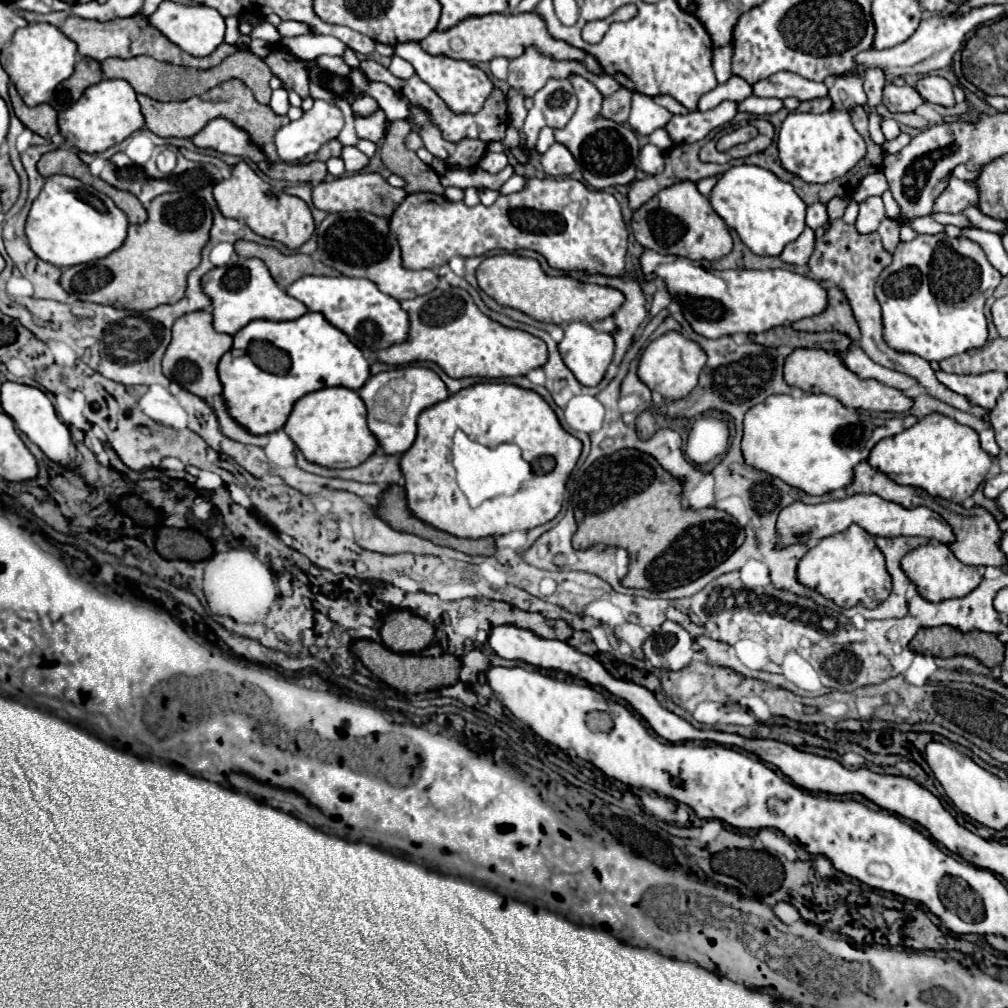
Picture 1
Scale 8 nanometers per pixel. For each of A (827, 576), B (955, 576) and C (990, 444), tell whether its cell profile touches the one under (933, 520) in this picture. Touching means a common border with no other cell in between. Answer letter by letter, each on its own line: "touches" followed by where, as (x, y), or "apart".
A: touches (845, 530)
B: touches (940, 542)
C: apart

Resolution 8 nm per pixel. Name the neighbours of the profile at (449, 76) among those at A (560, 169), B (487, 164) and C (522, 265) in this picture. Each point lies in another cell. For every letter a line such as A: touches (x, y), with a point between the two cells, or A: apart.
A: apart
B: apart
C: apart

